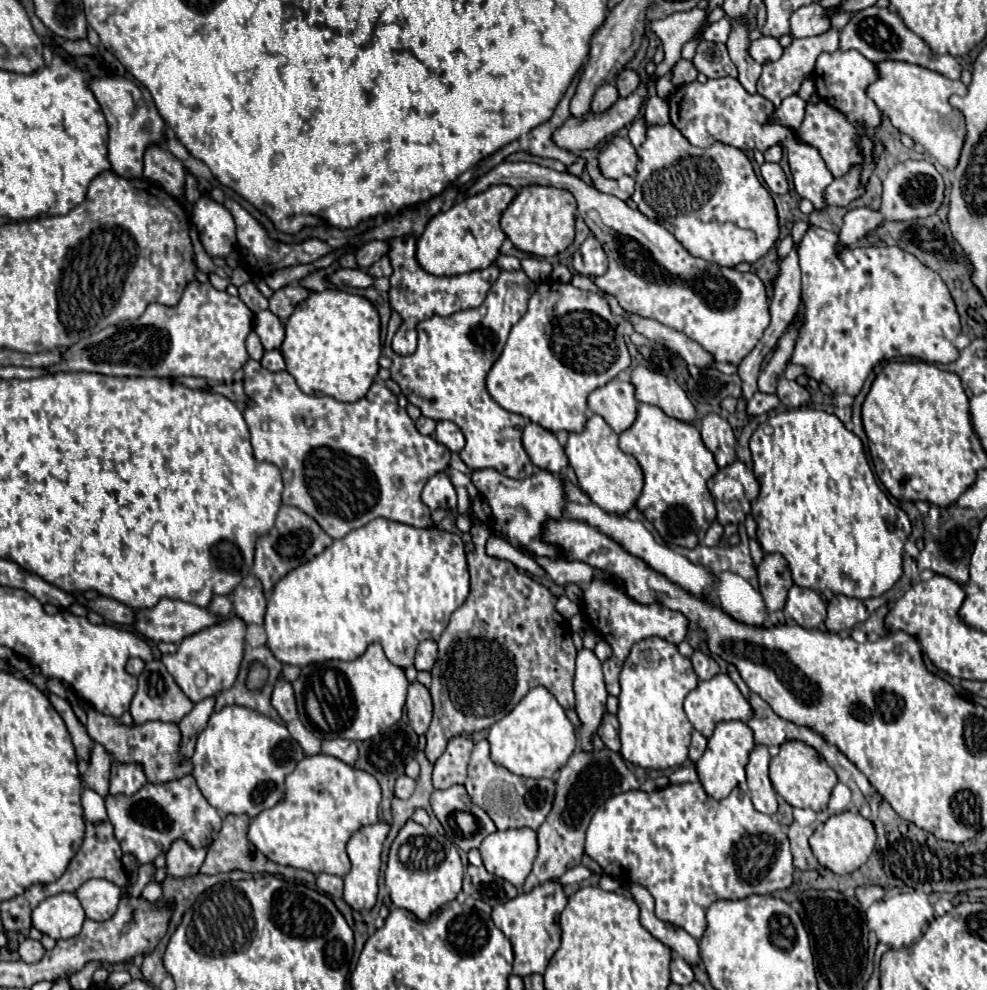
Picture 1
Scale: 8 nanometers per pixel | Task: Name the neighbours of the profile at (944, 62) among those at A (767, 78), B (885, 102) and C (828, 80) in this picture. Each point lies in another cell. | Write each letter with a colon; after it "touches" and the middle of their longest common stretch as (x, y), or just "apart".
A: touches (843, 27)
B: touches (919, 66)
C: touches (859, 52)

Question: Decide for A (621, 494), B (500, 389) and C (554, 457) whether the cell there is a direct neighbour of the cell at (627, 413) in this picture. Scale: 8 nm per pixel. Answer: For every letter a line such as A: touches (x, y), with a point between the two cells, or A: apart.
A: touches (605, 421)
B: touches (597, 388)
C: apart

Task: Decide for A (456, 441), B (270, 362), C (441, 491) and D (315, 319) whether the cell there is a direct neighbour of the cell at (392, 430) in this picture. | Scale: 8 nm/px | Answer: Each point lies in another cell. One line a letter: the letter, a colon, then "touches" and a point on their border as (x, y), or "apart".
A: touches (441, 443)
B: touches (270, 370)
C: touches (423, 489)
D: touches (326, 394)

